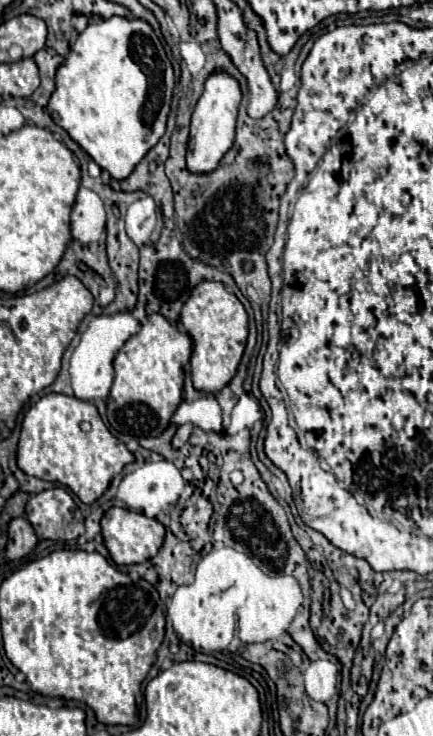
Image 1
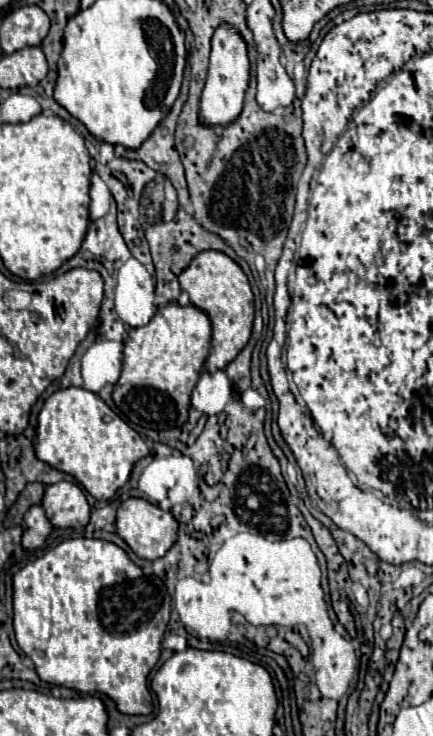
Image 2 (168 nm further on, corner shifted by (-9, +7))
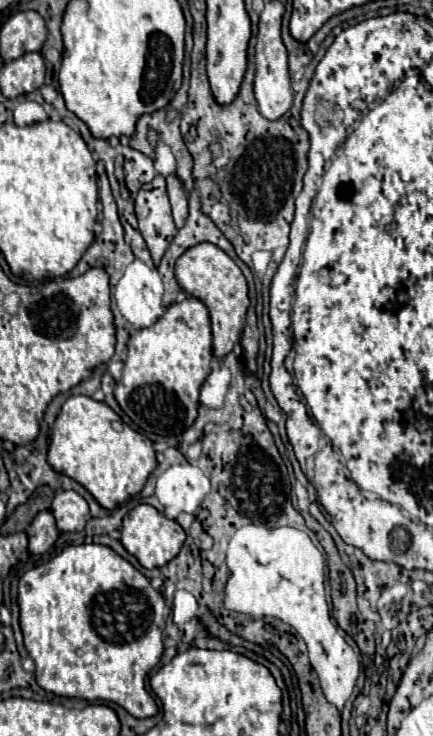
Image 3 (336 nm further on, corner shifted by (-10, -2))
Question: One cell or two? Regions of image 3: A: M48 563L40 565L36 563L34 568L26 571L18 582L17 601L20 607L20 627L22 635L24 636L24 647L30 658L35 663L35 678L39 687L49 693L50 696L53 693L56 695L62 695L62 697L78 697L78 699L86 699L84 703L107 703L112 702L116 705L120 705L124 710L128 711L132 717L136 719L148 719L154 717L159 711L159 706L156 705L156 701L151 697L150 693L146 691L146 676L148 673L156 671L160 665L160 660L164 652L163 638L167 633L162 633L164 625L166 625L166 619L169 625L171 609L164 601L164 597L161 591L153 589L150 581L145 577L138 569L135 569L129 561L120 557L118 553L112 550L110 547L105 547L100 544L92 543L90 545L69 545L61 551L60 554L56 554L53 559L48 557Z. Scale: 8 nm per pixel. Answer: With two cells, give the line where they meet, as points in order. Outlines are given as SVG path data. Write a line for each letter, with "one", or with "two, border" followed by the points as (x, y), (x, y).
A: one

